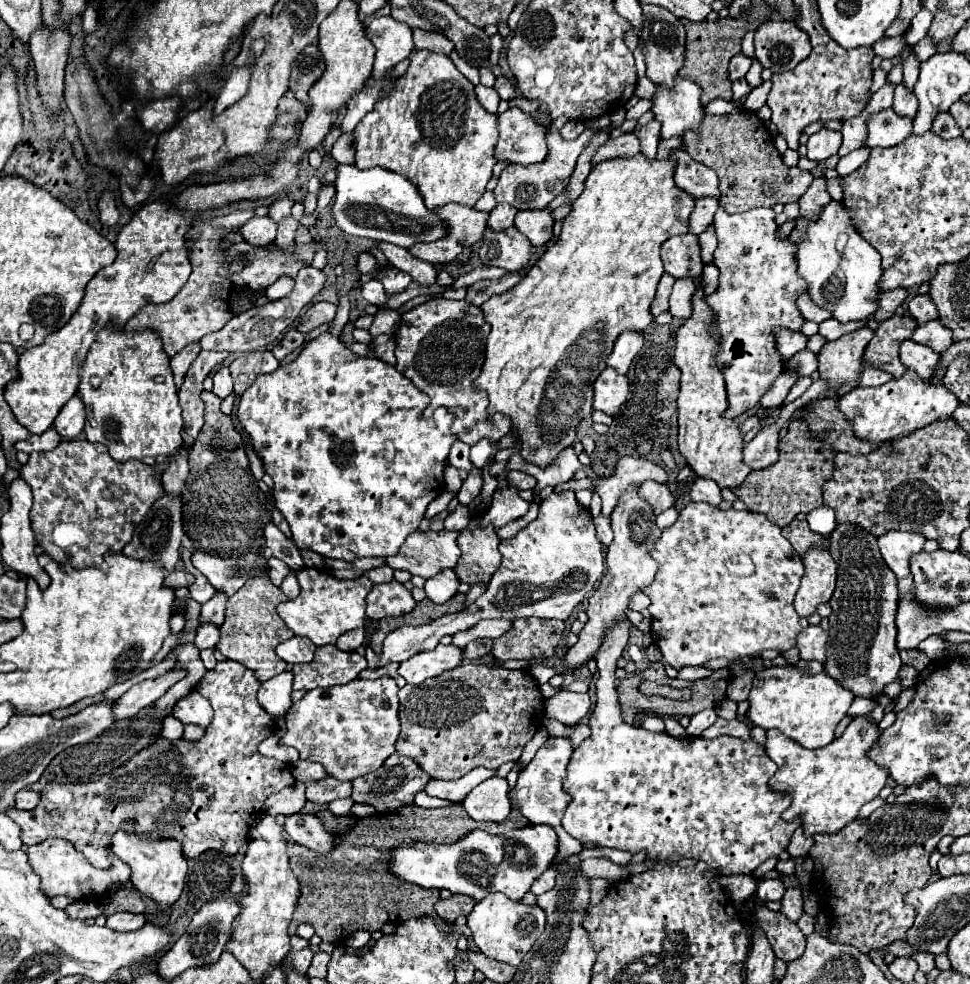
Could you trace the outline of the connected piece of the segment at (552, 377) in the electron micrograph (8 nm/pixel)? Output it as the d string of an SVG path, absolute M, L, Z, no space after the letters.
M642 153L634 155L634 157L616 157L616 159L608 159L608 161L594 165L588 179L586 179L586 189L572 203L572 211L564 219L560 241L544 253L544 257L536 263L536 267L532 267L528 271L528 275L514 289L510 289L502 295L494 295L486 303L482 303L484 319L492 325L492 331L490 331L488 345L486 345L484 367L482 367L480 377L474 381L474 385L488 393L490 415L494 415L498 411L498 413L512 417L512 427L514 427L514 433L518 435L518 443L520 443L520 455L534 465L546 467L560 451L564 451L566 447L570 447L574 443L576 427L580 425L580 421L584 417L588 417L592 413L592 389L590 387L594 385L596 377L606 369L606 359L612 353L612 347L614 347L614 341L618 339L618 335L622 331L646 331L646 327L654 321L654 317L650 313L650 303L656 295L658 281L664 273L664 267L660 261L660 247L672 235L688 233L688 215L694 209L694 197L688 195L686 191L682 191L680 187L676 187L676 183L674 183L674 167L676 167L674 157L666 157L664 161L656 161L656 159L650 161Z

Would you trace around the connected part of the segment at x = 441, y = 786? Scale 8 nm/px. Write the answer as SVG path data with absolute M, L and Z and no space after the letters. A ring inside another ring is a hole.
M476 767L474 771L470 771L468 775L464 775L462 779L456 779L456 781L430 781L428 787L426 787L426 793L432 795L432 797L440 797L440 799L446 799L446 801L452 801L452 803L462 803L464 797L476 787L480 785L482 781L494 777L496 771L494 769L488 769L488 767Z

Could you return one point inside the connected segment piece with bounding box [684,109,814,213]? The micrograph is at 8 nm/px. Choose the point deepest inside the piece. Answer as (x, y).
(738, 146)

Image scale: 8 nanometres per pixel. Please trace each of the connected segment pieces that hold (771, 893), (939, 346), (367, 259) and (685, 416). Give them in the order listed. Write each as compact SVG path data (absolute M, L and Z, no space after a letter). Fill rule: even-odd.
M766 879L766 881L760 881L758 883L758 899L760 901L780 901L782 895L784 895L784 885L780 879Z
M938 319L920 325L920 327L914 331L912 341L930 347L930 349L934 349L936 353L944 353L944 351L954 343L952 331L950 331L948 327L944 327Z
M362 253L362 255L360 255L360 263L358 263L358 267L360 267L360 273L370 273L370 275L386 269L386 267L378 267L376 257L372 257L370 253Z
M700 285L696 287L692 303L692 317L684 321L684 325L676 333L674 363L682 371L678 395L678 449L698 477L712 479L718 487L732 489L738 487L752 469L742 461L744 435L740 431L740 423L736 419L724 417L728 401L722 373L714 363L714 355L718 351L718 341L712 335L714 313L704 301L704 291Z

